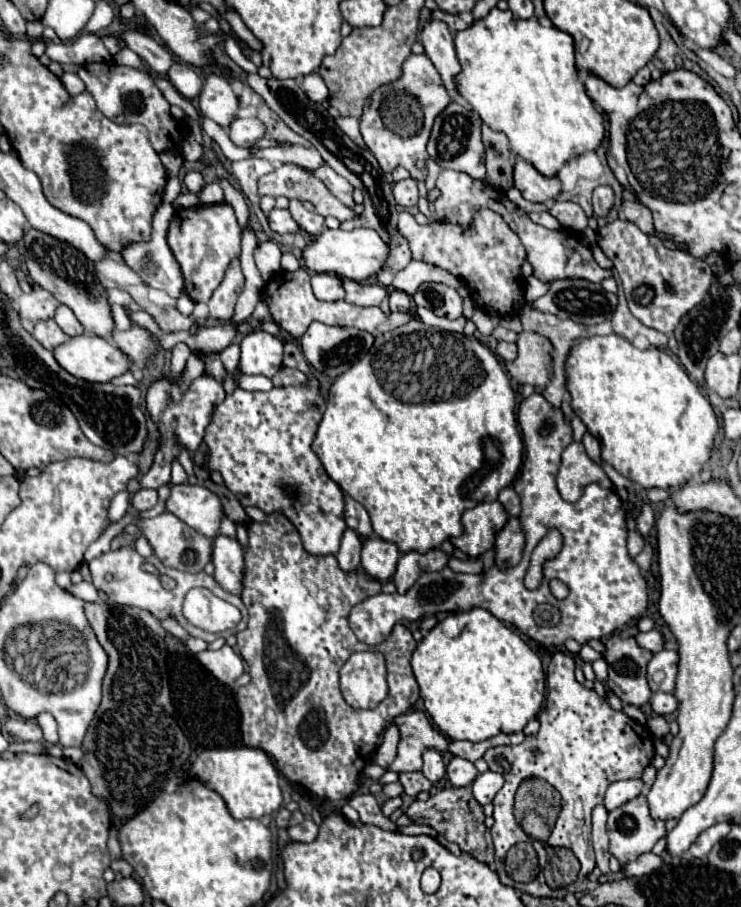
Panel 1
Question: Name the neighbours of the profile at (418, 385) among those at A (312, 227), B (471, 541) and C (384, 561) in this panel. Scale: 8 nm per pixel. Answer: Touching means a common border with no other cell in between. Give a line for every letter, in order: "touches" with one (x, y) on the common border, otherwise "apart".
A: apart
B: touches (469, 509)
C: touches (389, 541)

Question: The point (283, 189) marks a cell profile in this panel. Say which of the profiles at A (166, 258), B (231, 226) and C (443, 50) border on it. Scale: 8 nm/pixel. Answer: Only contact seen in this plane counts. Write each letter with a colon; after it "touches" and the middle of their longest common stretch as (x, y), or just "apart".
A: apart
B: apart
C: apart

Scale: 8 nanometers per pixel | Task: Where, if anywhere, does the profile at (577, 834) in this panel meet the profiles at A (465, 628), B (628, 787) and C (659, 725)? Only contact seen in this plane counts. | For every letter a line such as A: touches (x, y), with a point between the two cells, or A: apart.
A: touches (545, 691)
B: touches (617, 781)
C: touches (650, 731)

